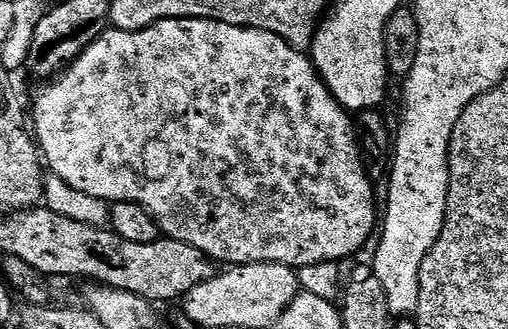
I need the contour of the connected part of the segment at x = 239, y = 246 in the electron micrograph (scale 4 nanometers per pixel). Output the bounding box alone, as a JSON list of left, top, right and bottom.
[33,17,377,271]

